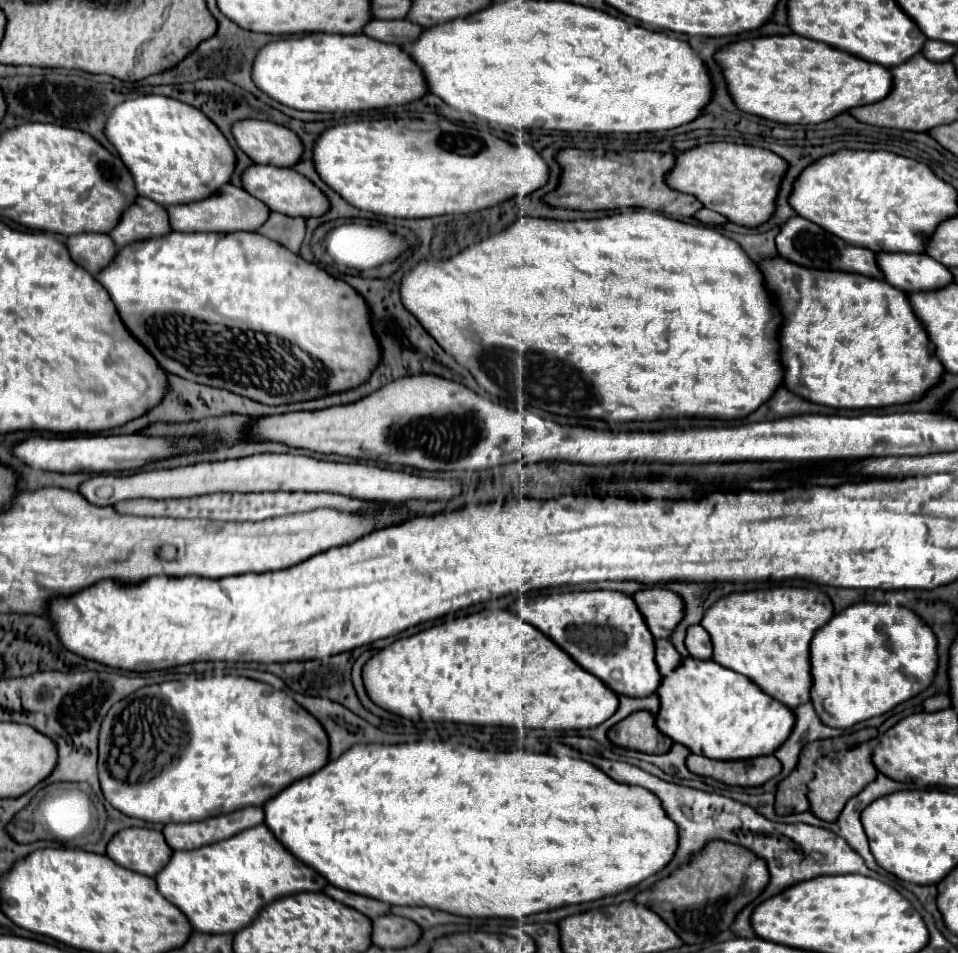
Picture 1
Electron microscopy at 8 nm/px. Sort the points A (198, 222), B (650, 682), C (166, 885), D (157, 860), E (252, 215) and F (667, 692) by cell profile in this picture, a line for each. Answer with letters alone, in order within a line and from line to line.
A E
B
C
D
F

